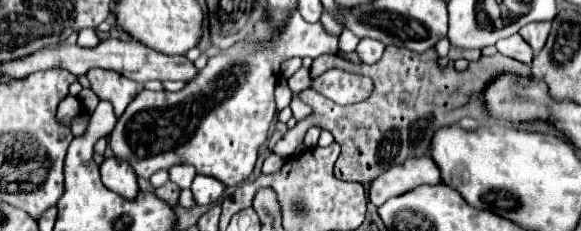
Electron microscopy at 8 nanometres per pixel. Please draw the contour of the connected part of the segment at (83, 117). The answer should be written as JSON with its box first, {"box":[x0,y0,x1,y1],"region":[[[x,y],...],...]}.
{"box":[71,114,90,137],"region":[[[81,114],[77,118],[75,118],[71,125],[71,131],[74,137],[81,136],[85,133],[87,126],[90,121],[90,116],[88,114]]]}

